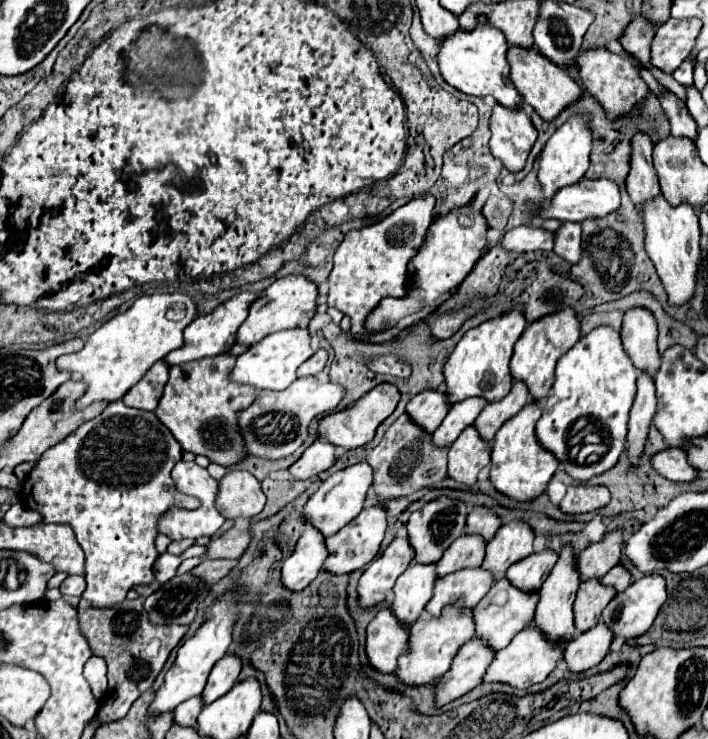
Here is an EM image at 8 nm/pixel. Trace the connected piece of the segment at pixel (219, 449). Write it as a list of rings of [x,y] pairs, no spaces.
[[[216,355],[194,363],[172,365],[164,395],[154,411],[176,437],[182,451],[204,455],[222,467],[232,467],[248,457],[246,443],[238,427],[238,413],[250,407],[258,395],[254,385],[242,385],[230,379],[234,361],[234,355]]]

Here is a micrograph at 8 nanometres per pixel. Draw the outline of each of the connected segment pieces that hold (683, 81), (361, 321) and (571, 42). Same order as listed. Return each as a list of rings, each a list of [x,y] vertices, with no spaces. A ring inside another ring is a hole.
[[[686,59],[686,63],[680,67],[680,71],[676,71],[672,77],[674,77],[682,87],[692,85],[692,61]]]
[[[424,193],[392,211],[388,217],[374,225],[352,229],[334,253],[334,269],[328,277],[328,307],[340,309],[350,317],[352,335],[366,343],[372,335],[366,329],[366,317],[378,307],[384,297],[404,297],[410,289],[408,261],[420,251],[426,231],[434,219],[436,199]]]
[[[542,1],[540,3],[540,17],[534,27],[534,39],[536,39],[536,49],[556,63],[562,69],[576,67],[576,57],[582,47],[582,37],[588,31],[590,23],[594,21],[594,13],[578,7],[578,5],[568,5],[568,3],[550,3]]]

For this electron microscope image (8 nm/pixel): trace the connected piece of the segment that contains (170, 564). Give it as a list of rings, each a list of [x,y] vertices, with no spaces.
[[[170,553],[158,555],[158,559],[154,561],[154,577],[156,577],[156,581],[160,581],[160,583],[170,581],[176,575],[176,569],[180,567],[180,563],[182,563],[182,557],[174,557]]]

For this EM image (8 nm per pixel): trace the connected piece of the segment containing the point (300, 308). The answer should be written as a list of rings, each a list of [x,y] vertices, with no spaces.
[[[288,275],[276,279],[266,291],[262,291],[262,297],[256,303],[252,303],[250,315],[238,329],[238,343],[254,345],[270,333],[290,327],[308,327],[310,319],[316,315],[316,297],[318,297],[316,283],[304,275]]]

